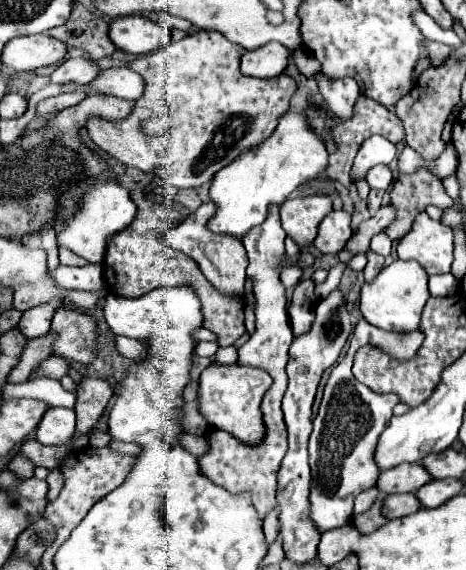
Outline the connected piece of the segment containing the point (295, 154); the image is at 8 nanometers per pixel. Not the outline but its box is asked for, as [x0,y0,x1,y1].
[207,113,327,239]

